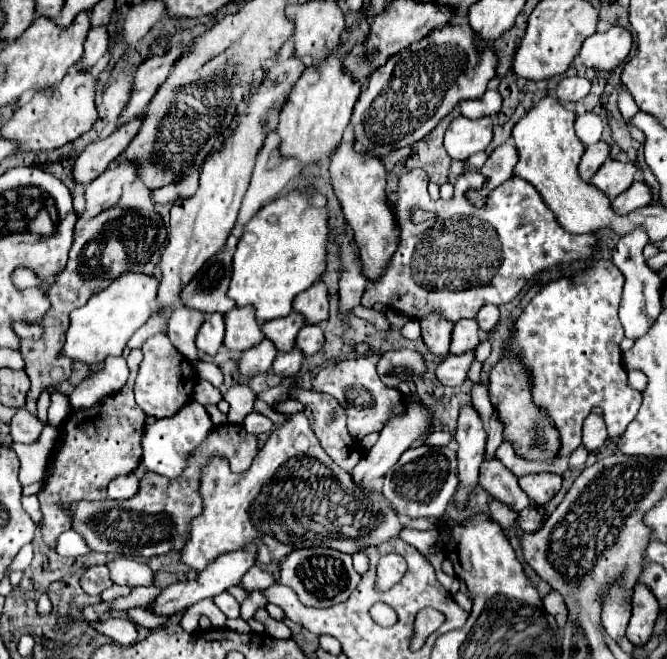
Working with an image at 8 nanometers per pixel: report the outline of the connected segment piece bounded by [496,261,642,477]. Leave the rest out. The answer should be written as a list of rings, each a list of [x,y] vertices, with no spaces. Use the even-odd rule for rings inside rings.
[[[594,261],[584,273],[560,277],[558,281],[544,285],[514,321],[508,349],[528,369],[532,401],[552,419],[560,433],[560,457],[554,457],[548,463],[536,463],[516,455],[512,443],[506,443],[504,439],[496,449],[496,457],[514,475],[520,477],[534,471],[562,475],[568,469],[572,451],[580,445],[582,421],[594,407],[600,407],[604,415],[608,415],[608,435],[612,439],[620,437],[636,417],[642,393],[628,387],[628,373],[622,365],[620,351],[620,341],[624,339],[624,329],[618,319],[622,287],[624,275],[614,263]]]

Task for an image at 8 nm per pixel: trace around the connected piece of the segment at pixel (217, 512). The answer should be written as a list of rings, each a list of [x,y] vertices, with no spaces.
[[[294,413],[286,423],[272,429],[268,441],[258,451],[252,467],[246,473],[232,473],[224,457],[210,459],[200,473],[200,497],[204,511],[190,523],[190,537],[180,549],[180,563],[196,571],[202,571],[220,553],[240,549],[246,543],[258,545],[260,563],[272,563],[280,561],[296,549],[316,547],[316,543],[324,543],[324,547],[334,547],[352,555],[356,551],[364,551],[366,547],[398,537],[402,531],[396,511],[382,493],[356,487],[352,475],[328,459],[324,449],[318,445],[318,439],[312,435],[304,413]]]

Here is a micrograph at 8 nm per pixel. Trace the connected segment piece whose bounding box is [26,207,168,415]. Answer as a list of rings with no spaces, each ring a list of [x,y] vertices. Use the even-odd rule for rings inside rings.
[[[112,207],[108,211],[102,211],[90,221],[76,223],[68,265],[64,267],[64,271],[56,275],[54,283],[48,285],[46,289],[46,295],[50,299],[50,309],[46,311],[42,321],[38,321],[38,325],[44,329],[44,335],[40,341],[32,341],[32,409],[26,411],[36,415],[36,401],[40,393],[48,385],[62,383],[70,377],[70,361],[58,357],[60,347],[64,345],[70,311],[82,307],[90,295],[108,287],[108,283],[112,283],[112,279],[118,279],[120,273],[124,271],[150,275],[158,263],[158,257],[162,255],[166,241],[168,239],[166,239],[164,219],[154,211]],[[126,251],[130,251],[130,263]]]

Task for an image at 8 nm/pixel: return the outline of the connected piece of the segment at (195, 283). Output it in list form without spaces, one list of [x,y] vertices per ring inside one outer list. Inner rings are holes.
[[[216,253],[204,267],[192,277],[192,281],[182,287],[180,303],[188,309],[196,309],[202,313],[228,313],[234,309],[232,299],[226,297],[228,283],[232,273],[232,255]]]

